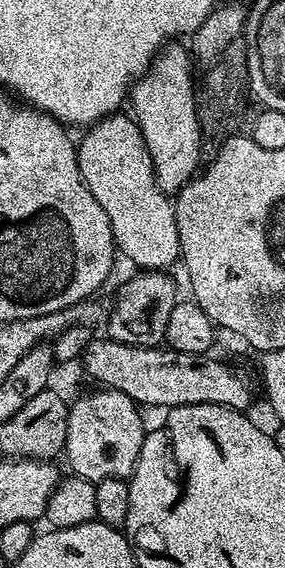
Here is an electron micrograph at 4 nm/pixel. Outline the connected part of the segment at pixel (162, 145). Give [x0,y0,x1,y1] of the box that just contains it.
[130,44,200,195]

